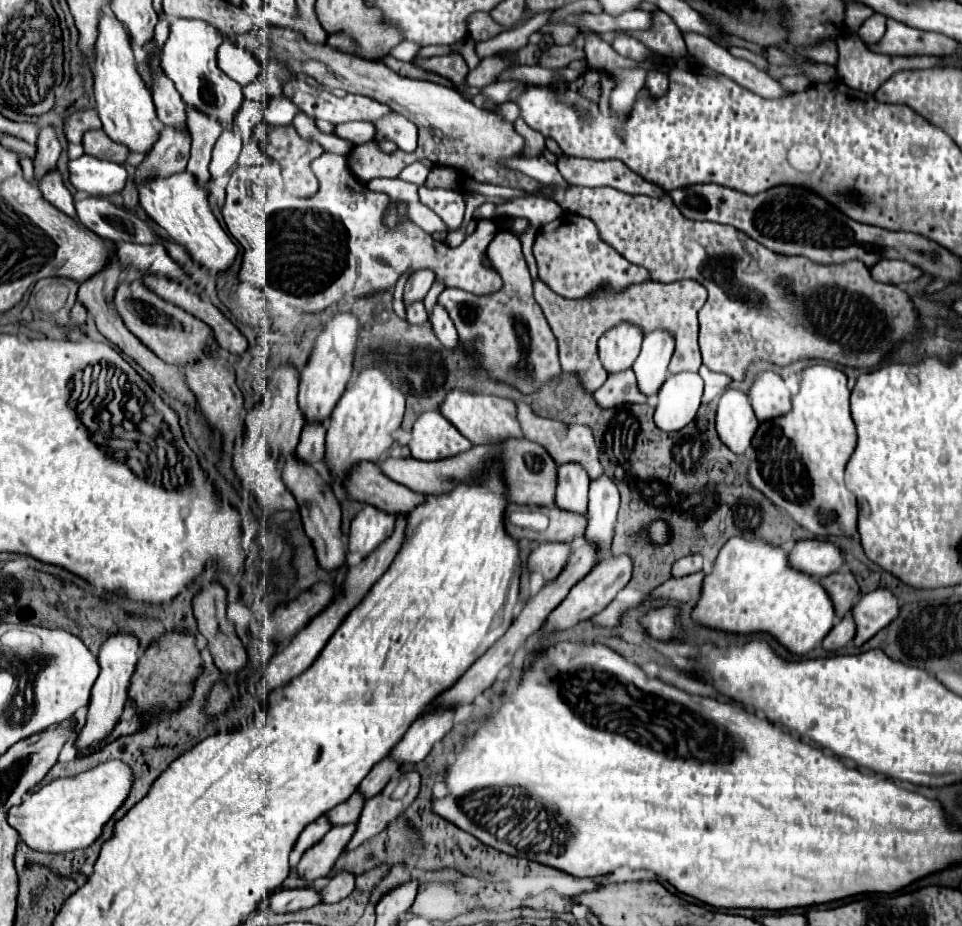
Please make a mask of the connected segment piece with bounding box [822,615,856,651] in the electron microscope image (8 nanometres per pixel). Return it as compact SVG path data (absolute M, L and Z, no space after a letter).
M846 615L846 617L840 619L840 621L832 627L832 631L824 637L822 647L824 647L824 649L830 649L830 651L836 651L836 649L844 647L848 641L852 641L854 635L856 635L856 623L854 623L854 619L852 619L850 615Z

